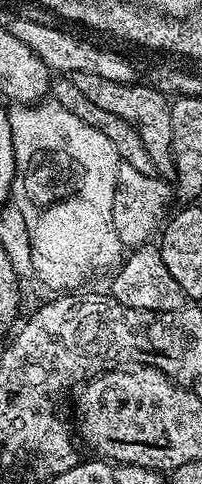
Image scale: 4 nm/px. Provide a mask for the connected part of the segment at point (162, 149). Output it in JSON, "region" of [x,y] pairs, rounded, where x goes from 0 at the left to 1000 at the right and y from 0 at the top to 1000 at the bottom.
{"region":[[[381,149],[347,155],[361,174],[381,174],[401,198],[441,207],[441,215],[480,215],[480,223],[520,223],[520,231],[559,231],[559,240],[599,240],[619,256],[639,256],[698,281],[698,298],[738,312],[757,331],[767,360],[812,372],[866,366],[856,339],[856,256],[847,254],[847,211],[832,196],[733,174],[653,174],[644,169],[564,169],[500,165],[500,157],[455,157],[446,149]]]}

